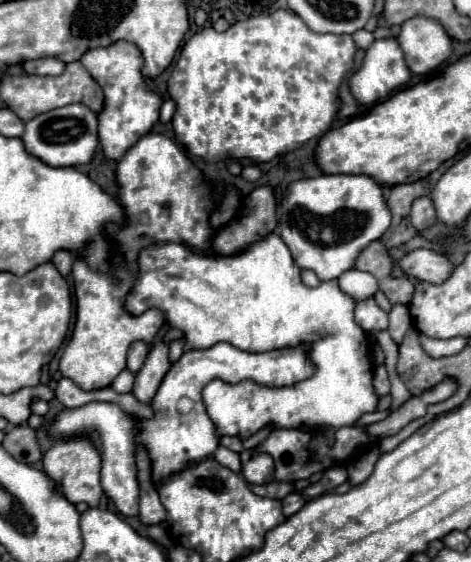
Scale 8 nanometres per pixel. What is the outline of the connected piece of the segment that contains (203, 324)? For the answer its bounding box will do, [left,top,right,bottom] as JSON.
[126,233,378,439]

